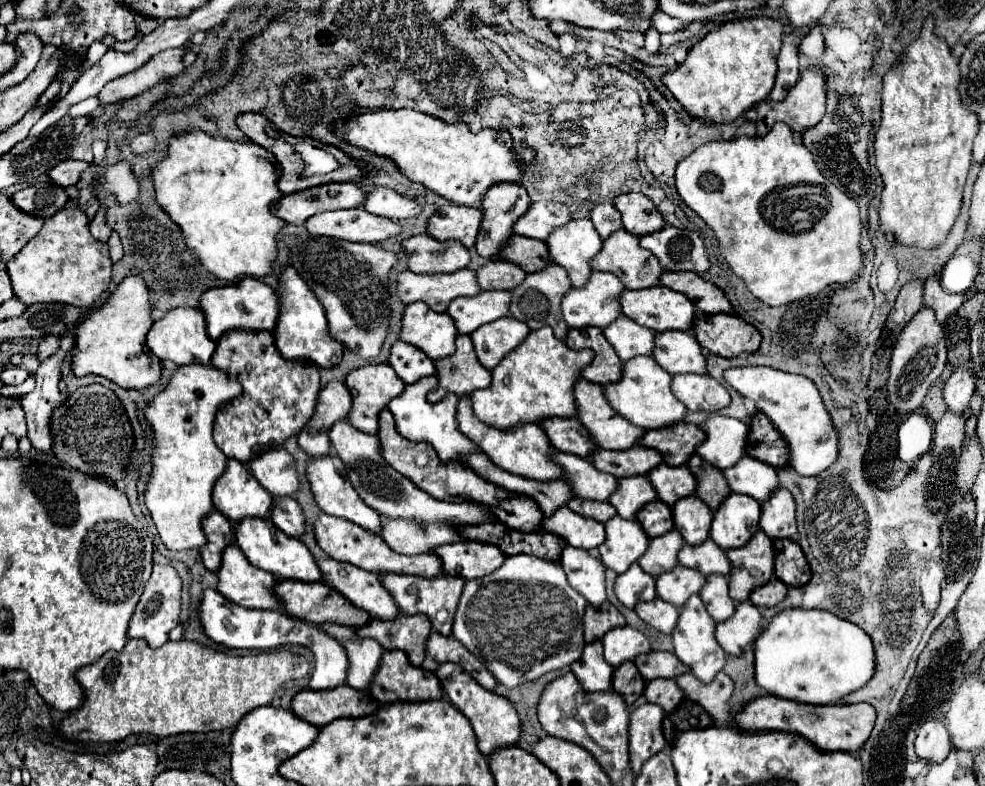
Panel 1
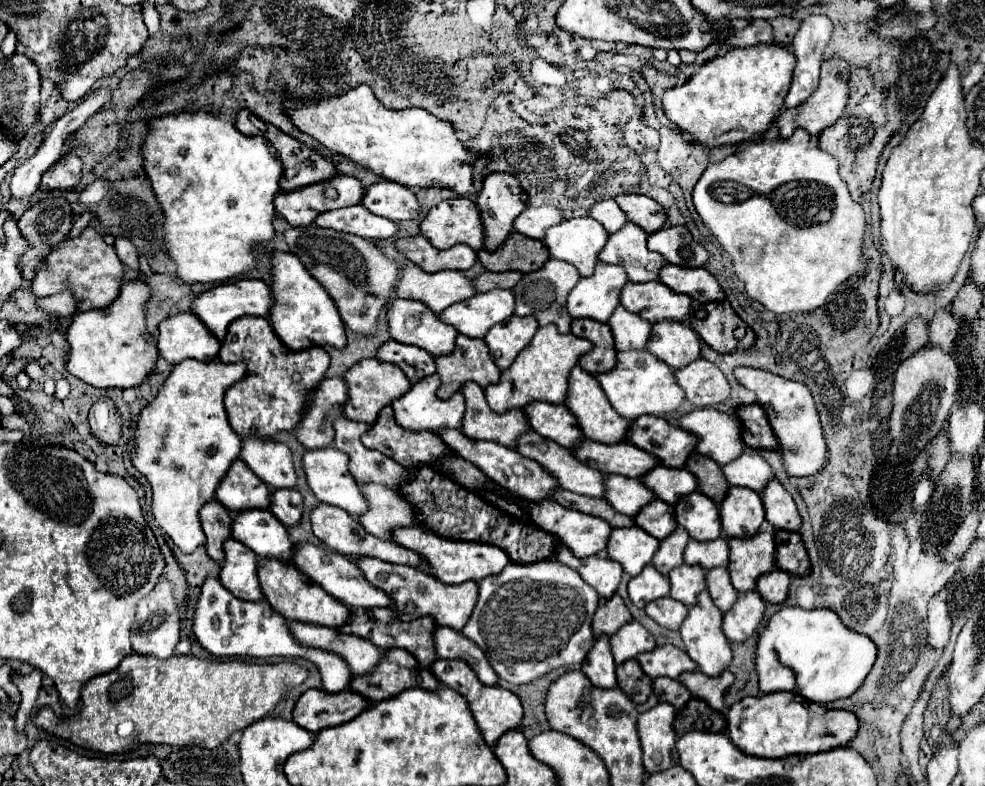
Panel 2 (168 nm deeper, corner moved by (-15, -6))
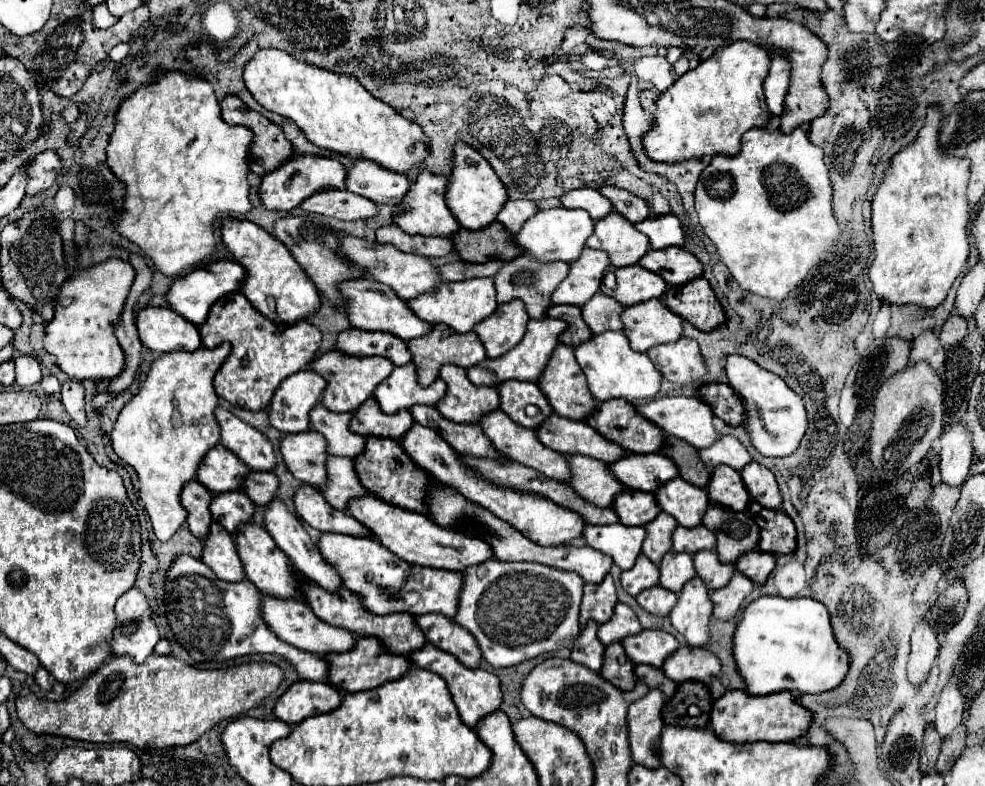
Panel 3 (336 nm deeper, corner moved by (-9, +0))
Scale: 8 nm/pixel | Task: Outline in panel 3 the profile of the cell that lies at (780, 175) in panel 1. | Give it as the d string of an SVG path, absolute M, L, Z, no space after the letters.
M754 128L754 130L748 130L742 136L742 150L740 150L740 154L736 154L732 158L728 158L728 156L714 156L712 162L700 174L700 180L698 180L698 186L696 186L696 212L698 212L700 224L704 228L704 234L714 242L718 256L728 266L730 274L734 276L734 280L740 284L742 290L758 294L758 296L764 296L764 298L782 300L782 298L788 296L788 292L792 292L796 286L806 282L812 276L812 270L818 268L818 264L822 264L826 252L832 250L834 242L840 236L840 226L838 226L838 222L836 222L836 218L832 214L832 184L830 184L828 168L826 168L822 158L824 158L824 152L808 140L808 134L802 128L796 128L790 134L784 134L780 130Z

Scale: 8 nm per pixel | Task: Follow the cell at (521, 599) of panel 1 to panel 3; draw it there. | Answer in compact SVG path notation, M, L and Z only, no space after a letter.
M486 560L482 564L474 564L464 570L464 582L458 596L458 612L454 616L454 622L466 628L476 638L482 650L482 658L490 662L494 668L516 666L540 654L572 646L572 642L580 634L578 612L580 612L582 588L584 580L574 572L562 572L532 562Z

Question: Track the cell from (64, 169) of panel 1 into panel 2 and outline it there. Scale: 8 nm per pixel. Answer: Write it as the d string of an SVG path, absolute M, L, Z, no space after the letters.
M76 154L64 156L60 164L42 176L42 190L72 190L80 184L82 160Z

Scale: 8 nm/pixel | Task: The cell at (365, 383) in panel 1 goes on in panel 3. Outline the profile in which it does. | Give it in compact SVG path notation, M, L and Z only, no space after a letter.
M332 350L316 356L310 362L310 368L326 380L326 390L322 392L322 404L332 412L354 412L364 400L368 400L374 394L376 386L390 376L390 372L394 370L394 364L382 356L356 358L356 356L346 356L342 352Z

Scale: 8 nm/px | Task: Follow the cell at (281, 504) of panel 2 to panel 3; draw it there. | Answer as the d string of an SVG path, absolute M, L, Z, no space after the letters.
M250 472L250 478L246 478L246 490L242 490L254 504L266 506L274 498L278 490L278 478L274 472Z

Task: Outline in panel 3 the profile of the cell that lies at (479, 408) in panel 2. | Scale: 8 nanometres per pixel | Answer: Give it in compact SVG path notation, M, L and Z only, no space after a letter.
M444 364L440 368L440 378L446 382L446 394L442 402L438 402L436 410L440 410L444 418L476 424L482 414L498 408L498 392L490 386L474 386L464 368Z

